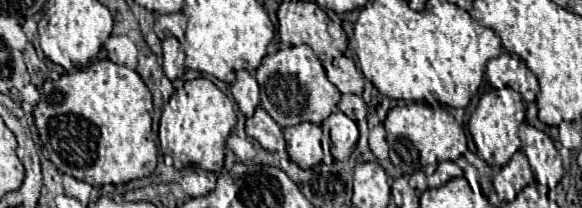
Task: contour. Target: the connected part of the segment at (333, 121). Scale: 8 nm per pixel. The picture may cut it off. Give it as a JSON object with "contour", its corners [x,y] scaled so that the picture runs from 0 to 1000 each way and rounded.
{"contour":[[[576,524],[565,553],[565,572],[560,572],[558,601],[562,601],[565,659],[569,659],[569,745],[579,774],[600,764],[600,745],[607,736],[613,668],[617,668],[613,591],[607,572],[600,572],[593,543],[586,543],[582,524]]]}

